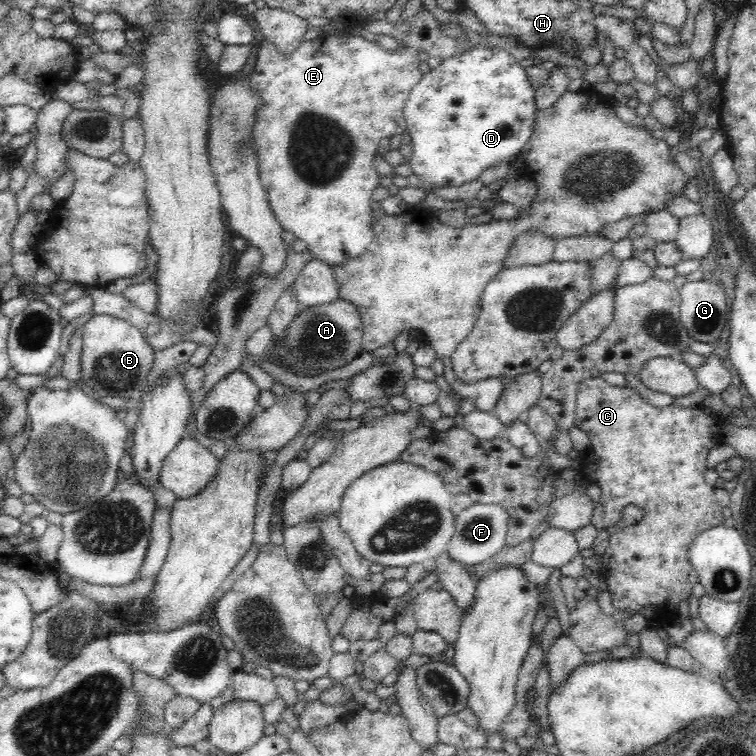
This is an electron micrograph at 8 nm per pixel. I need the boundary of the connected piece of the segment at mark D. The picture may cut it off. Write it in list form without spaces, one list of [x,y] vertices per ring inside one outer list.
[[[475,40],[475,46],[460,52],[442,61],[442,64],[437,68],[432,68],[430,72],[423,75],[423,78],[416,84],[415,88],[408,95],[406,104],[404,104],[403,115],[406,123],[406,130],[410,139],[412,139],[413,153],[408,162],[412,167],[413,173],[422,180],[428,187],[443,187],[443,186],[460,186],[465,182],[478,179],[478,176],[487,168],[495,164],[512,163],[517,156],[528,146],[528,142],[532,136],[533,128],[535,127],[535,114],[537,111],[535,105],[534,89],[528,83],[528,76],[524,67],[510,56],[508,52],[496,50],[488,43],[478,42]]]

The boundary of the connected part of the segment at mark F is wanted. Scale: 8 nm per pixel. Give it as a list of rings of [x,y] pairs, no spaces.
[[[472,502],[455,516],[455,531],[448,541],[449,556],[457,562],[465,564],[482,564],[492,559],[496,552],[500,552],[505,545],[508,532],[508,515],[503,506],[499,504],[478,504]]]

